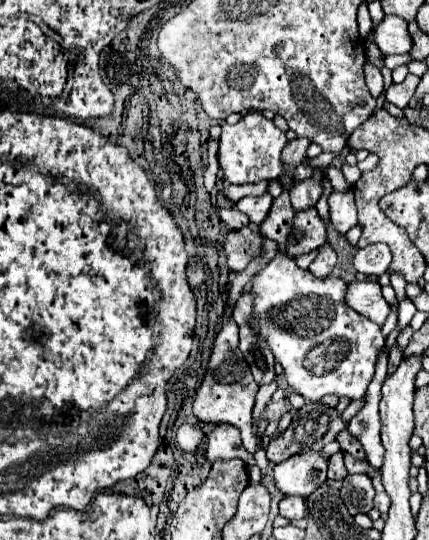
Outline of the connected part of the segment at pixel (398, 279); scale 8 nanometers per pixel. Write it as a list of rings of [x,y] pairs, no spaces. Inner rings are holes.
[[[391,272],[391,286],[393,286],[397,298],[403,300],[403,298],[405,298],[405,286],[407,286],[407,280],[405,280],[405,276],[403,276],[401,272]]]

